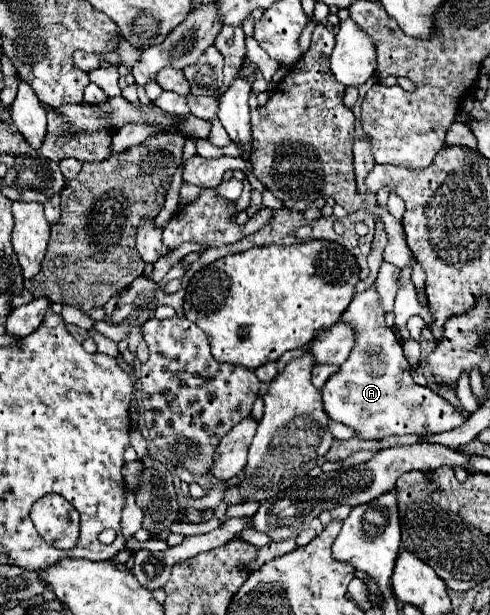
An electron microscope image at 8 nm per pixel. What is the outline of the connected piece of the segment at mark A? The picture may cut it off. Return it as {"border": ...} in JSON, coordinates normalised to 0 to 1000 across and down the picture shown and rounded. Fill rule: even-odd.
{"border":[[[763,467],[718,486],[694,525],[714,528],[722,564],[714,580],[694,593],[694,603],[657,629],[661,668],[673,681],[710,691],[727,701],[727,711],[743,717],[780,717],[804,707],[890,707],[955,685],[922,655],[906,652],[882,633],[845,623],[837,610],[841,597],[824,580],[820,558],[804,545],[804,535],[784,522],[784,506],[776,506],[767,493]]]}

